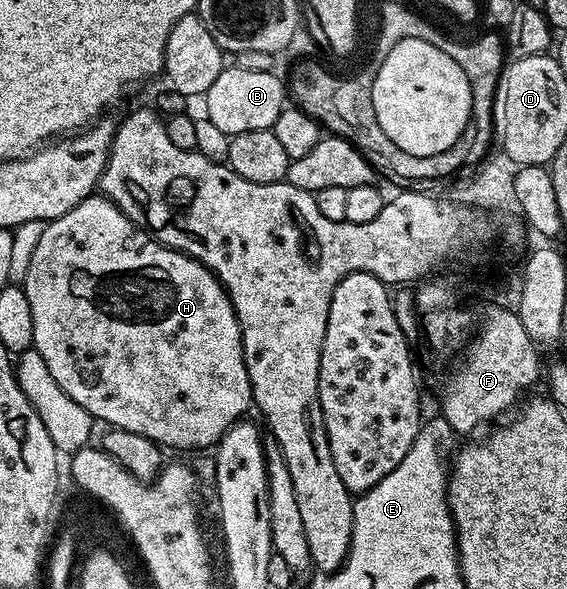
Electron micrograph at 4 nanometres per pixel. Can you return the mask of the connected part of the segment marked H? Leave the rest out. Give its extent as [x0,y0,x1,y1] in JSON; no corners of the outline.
[21,194,253,449]

